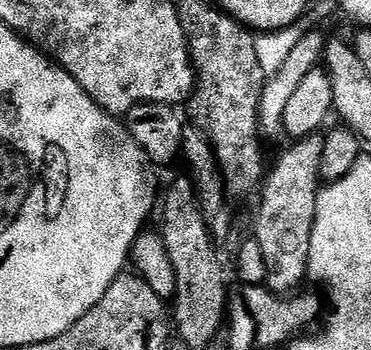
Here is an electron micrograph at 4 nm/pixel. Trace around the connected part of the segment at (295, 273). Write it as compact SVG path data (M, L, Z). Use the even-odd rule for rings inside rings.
M313 135L291 142L292 146L276 161L272 170L269 168L268 182L264 185L264 198L260 201L260 210L256 213L256 233L254 239L262 247L262 256L266 259L266 279L264 285L277 295L292 295L308 277L308 260L310 259L310 235L316 222L316 197L320 194L320 164L324 150L324 137Z

